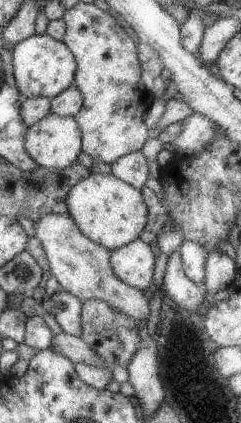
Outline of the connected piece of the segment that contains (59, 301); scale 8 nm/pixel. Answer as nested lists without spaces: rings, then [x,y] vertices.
[[[57,290],[50,298],[55,305],[52,310],[52,317],[67,335],[80,338],[80,311],[82,302],[76,297]]]

